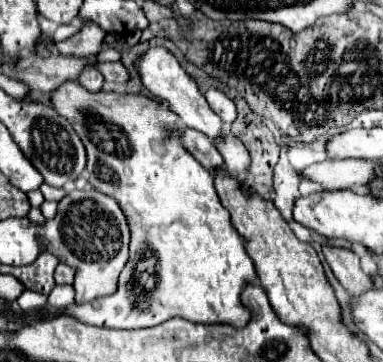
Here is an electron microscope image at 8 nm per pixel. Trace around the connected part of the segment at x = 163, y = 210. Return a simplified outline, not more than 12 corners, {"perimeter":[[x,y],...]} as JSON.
{"perimeter":[[63,81],[89,183],[133,239],[71,315],[241,327],[253,261],[161,101]]}

